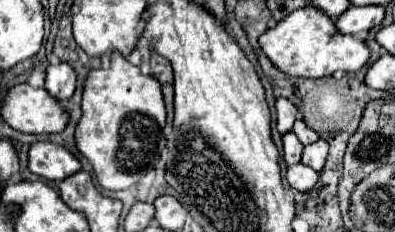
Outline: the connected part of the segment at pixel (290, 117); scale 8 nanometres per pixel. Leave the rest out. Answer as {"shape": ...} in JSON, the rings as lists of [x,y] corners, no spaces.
{"shape":[[[276,98],[276,128],[280,134],[288,134],[298,118],[298,108],[288,98]]]}

